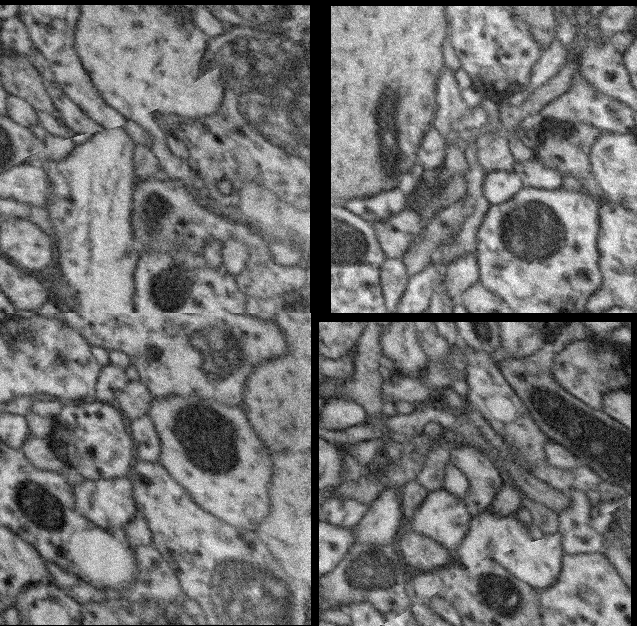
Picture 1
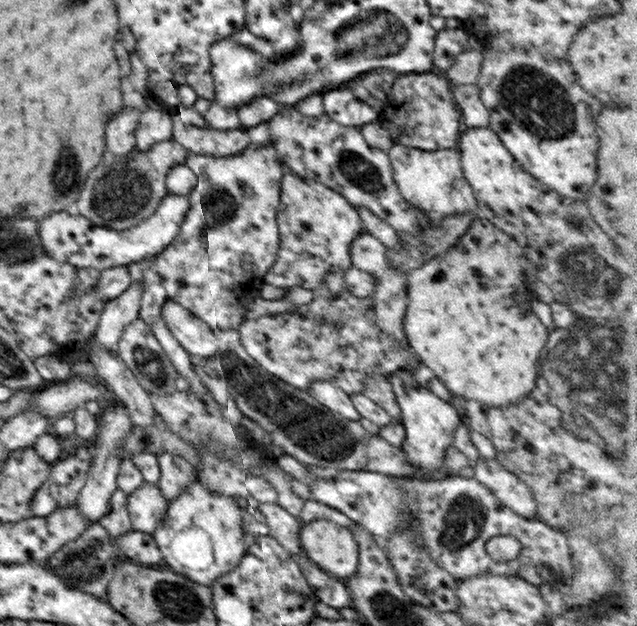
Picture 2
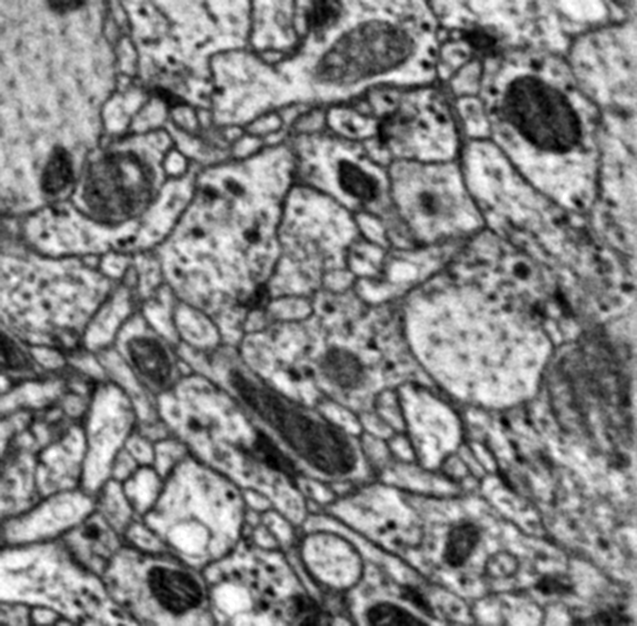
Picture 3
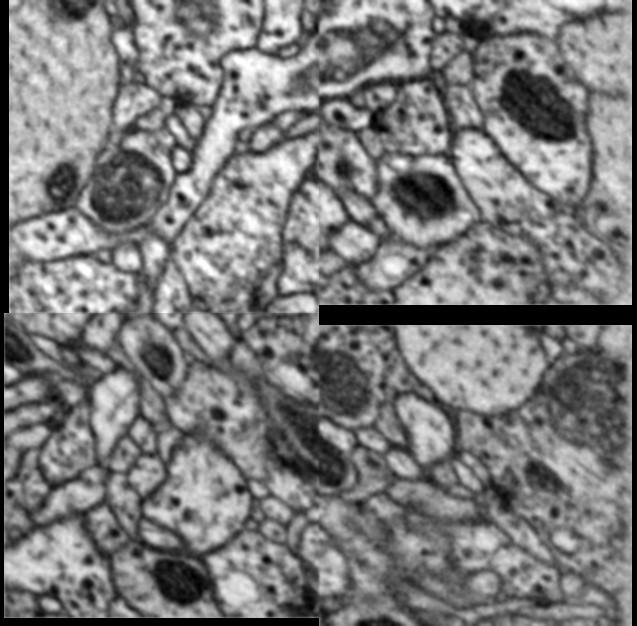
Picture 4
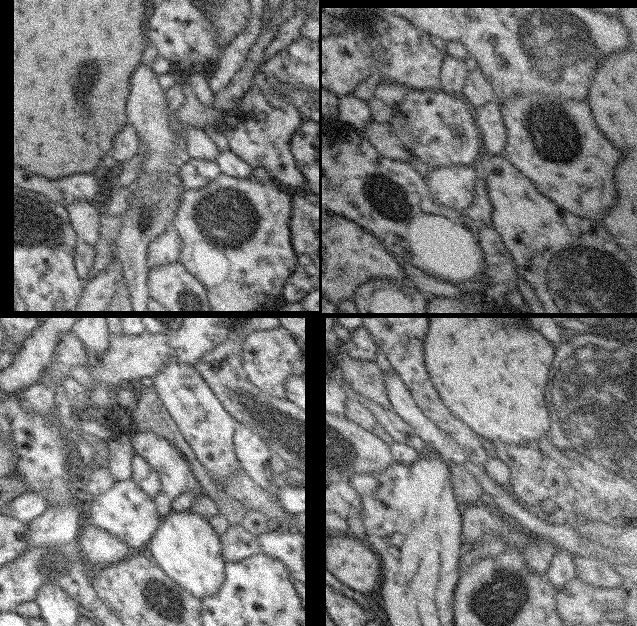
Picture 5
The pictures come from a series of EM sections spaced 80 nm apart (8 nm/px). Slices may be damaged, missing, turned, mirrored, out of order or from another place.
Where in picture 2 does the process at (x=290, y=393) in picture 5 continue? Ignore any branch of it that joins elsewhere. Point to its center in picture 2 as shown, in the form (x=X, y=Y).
(x=336, y=399)

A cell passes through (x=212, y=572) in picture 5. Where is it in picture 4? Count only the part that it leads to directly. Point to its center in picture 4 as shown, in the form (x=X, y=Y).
(x=206, y=500)

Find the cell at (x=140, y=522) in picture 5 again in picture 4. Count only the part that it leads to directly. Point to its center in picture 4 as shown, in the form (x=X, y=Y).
(x=148, y=476)

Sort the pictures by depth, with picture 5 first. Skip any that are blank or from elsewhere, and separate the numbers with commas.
5, 1, 2, 3, 4

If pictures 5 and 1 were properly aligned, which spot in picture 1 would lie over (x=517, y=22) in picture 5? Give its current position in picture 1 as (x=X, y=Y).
(x=176, y=333)

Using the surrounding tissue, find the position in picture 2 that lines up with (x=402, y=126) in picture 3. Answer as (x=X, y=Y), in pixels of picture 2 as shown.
(x=399, y=113)

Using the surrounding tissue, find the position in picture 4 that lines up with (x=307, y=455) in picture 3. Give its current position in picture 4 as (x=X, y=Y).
(x=311, y=447)

